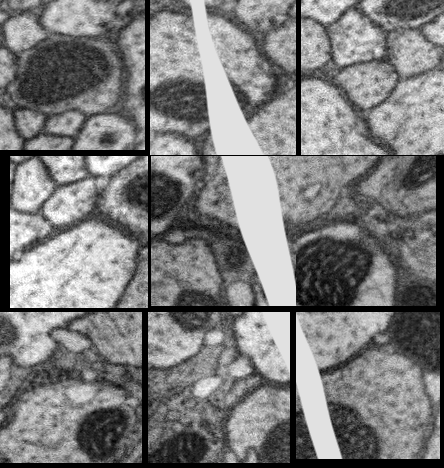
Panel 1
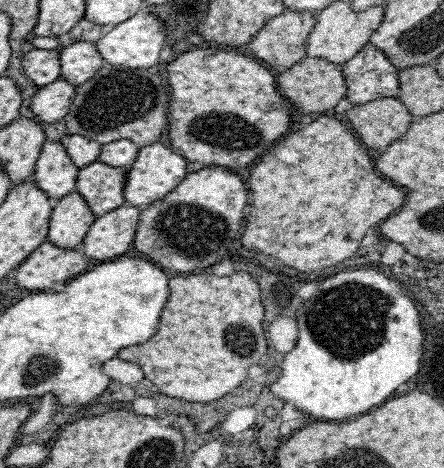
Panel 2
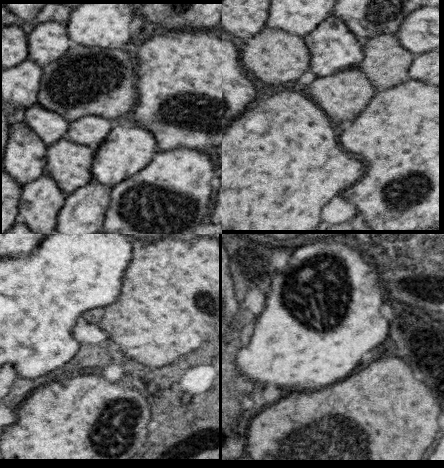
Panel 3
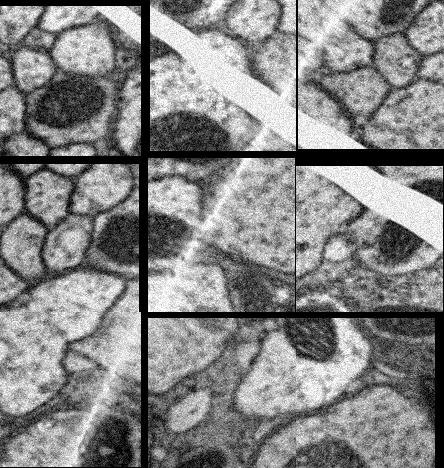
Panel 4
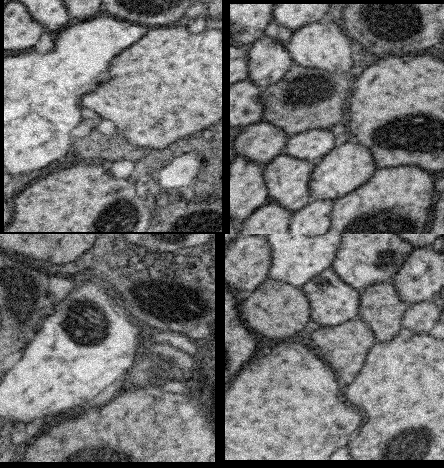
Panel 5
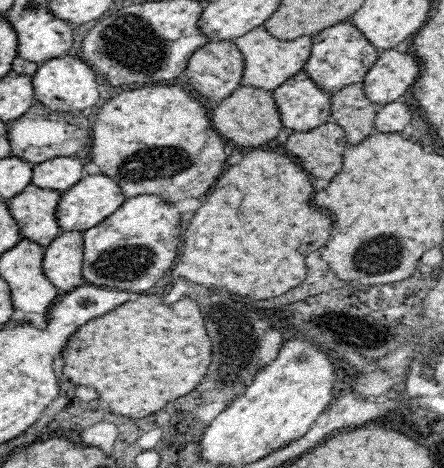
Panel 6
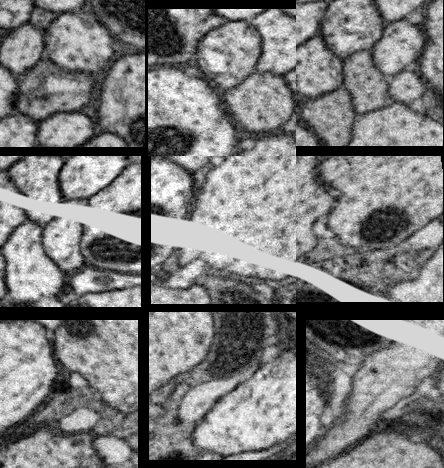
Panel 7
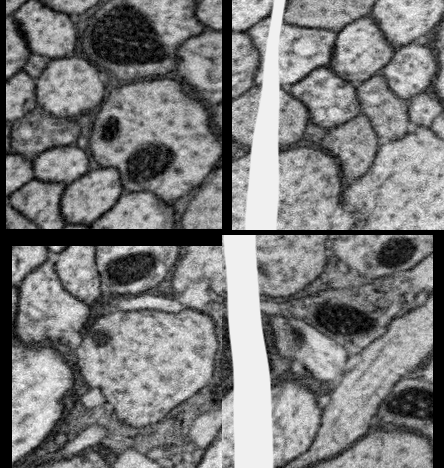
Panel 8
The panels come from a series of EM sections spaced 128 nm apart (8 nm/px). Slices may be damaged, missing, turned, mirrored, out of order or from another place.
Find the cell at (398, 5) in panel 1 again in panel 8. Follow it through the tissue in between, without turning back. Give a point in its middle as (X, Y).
(361, 49)

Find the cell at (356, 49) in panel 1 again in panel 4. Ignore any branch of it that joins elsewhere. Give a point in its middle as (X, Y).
(345, 50)

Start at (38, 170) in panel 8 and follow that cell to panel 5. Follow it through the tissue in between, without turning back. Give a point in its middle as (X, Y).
(312, 144)

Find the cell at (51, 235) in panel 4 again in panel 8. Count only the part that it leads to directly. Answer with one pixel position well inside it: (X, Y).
(75, 267)

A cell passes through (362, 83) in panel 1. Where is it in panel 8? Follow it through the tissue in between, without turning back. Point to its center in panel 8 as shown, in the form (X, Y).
(355, 144)

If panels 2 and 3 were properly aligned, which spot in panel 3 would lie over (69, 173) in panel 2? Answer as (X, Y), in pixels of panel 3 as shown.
(46, 144)

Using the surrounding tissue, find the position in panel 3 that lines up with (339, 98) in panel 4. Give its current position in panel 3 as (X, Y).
(316, 111)

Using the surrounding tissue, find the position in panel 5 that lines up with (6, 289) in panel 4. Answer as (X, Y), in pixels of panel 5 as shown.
(30, 26)

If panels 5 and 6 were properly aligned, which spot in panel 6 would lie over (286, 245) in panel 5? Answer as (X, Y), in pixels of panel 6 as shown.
(263, 42)

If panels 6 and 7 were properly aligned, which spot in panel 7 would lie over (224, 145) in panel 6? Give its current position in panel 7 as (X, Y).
(244, 119)

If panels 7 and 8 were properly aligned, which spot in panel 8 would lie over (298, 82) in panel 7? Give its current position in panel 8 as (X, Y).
(320, 103)

